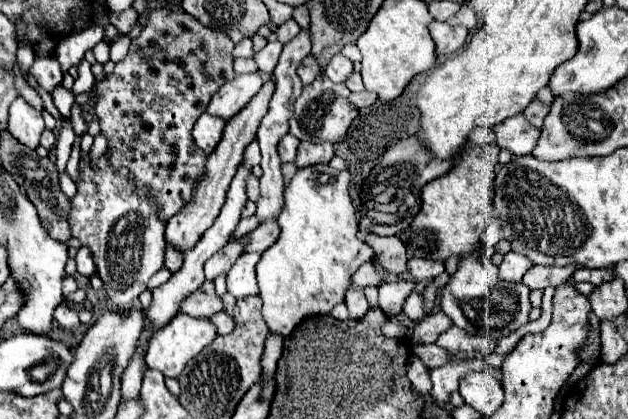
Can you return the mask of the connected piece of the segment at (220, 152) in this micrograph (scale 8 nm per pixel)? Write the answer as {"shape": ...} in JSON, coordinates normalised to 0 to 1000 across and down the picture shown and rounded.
{"shape":[[[433,191],[420,196],[420,205],[414,210],[414,224],[408,224],[408,234],[401,234],[401,243],[395,243],[395,253],[382,272],[376,272],[376,282],[363,286],[350,344],[331,372],[331,396],[328,396],[325,425],[318,425],[318,434],[312,434],[312,453],[306,453],[306,482],[299,482],[299,492],[287,511],[280,511],[280,520],[274,520],[274,530],[264,535],[264,582],[268,587],[274,587],[293,606],[296,597],[309,592],[315,568],[341,535],[341,525],[350,511],[350,496],[357,487],[363,444],[376,415],[376,401],[385,387],[389,353],[408,329],[414,286],[427,267],[427,243],[430,243],[433,220],[436,220],[436,196]]]}

